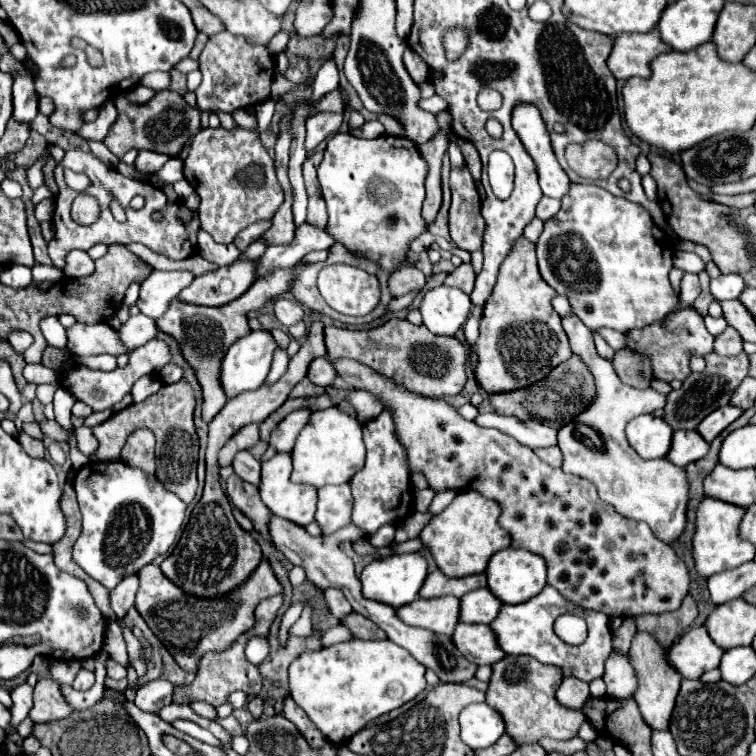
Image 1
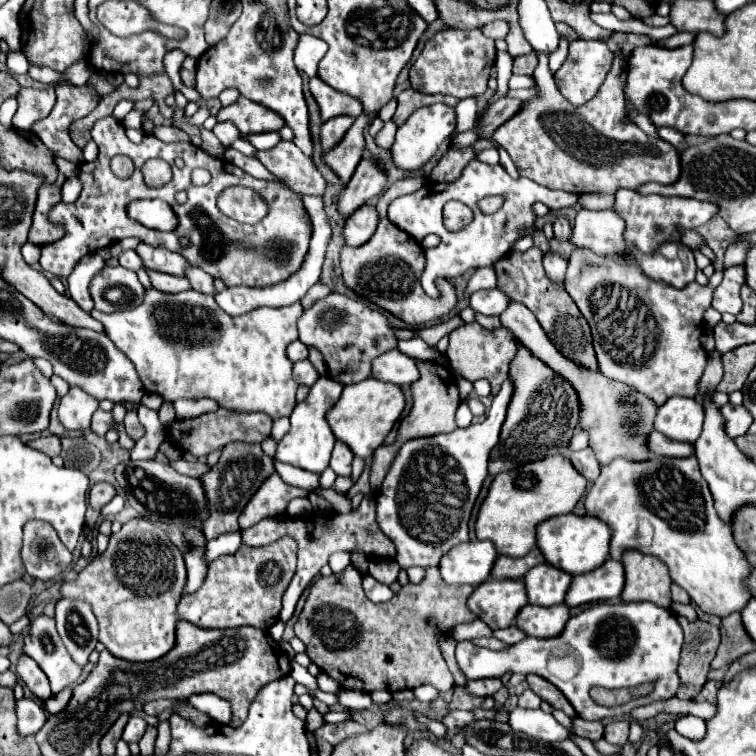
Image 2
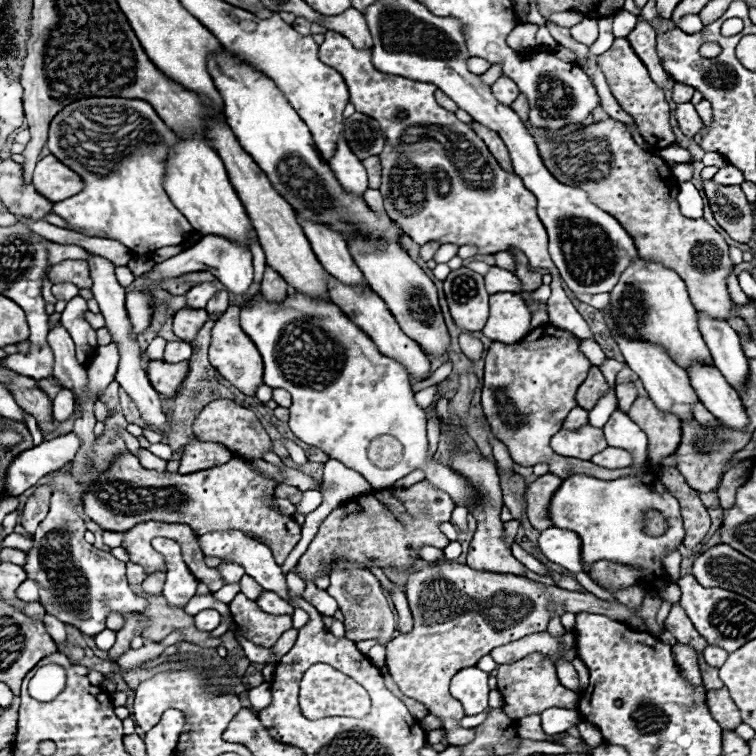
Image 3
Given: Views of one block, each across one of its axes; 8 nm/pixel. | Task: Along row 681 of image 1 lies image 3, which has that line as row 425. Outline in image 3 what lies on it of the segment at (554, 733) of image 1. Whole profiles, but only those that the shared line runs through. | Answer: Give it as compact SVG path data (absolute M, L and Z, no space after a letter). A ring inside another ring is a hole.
M540 324L538 328L534 328L530 334L526 334L520 342L516 344L502 344L502 342L494 342L486 354L486 366L484 366L484 386L482 386L482 408L486 414L486 420L490 422L492 434L504 442L508 446L508 452L512 456L512 460L520 466L534 466L540 462L548 464L548 472L556 474L560 478L568 478L570 474L586 474L594 476L600 480L608 481L616 478L633 474L633 468L623 468L618 470L610 470L592 464L590 461L583 461L577 458L560 458L556 456L548 442L550 438L556 434L556 430L562 428L562 420L568 416L568 412L576 406L574 394L580 386L580 382L584 382L588 368L592 366L588 362L588 358L580 352L580 344L582 340L576 338L572 332L568 330L560 330L552 324Z

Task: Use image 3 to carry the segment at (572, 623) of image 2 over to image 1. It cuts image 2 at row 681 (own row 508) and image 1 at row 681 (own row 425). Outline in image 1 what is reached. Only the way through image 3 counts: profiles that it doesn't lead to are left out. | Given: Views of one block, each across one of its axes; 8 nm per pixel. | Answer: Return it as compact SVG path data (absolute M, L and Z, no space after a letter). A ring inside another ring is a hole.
M612 652L612 656L606 660L604 682L612 698L628 698L634 694L638 682L636 682L634 668L628 662L628 656L620 656Z

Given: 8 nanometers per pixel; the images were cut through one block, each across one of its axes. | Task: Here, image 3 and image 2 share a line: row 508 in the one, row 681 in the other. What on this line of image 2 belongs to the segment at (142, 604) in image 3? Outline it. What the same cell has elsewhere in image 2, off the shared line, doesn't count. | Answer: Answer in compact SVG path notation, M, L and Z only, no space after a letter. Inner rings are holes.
M40 616L30 624L24 652L34 658L48 676L52 694L60 694L66 686L76 684L82 674L82 668L72 660L66 646L62 644L54 618Z

